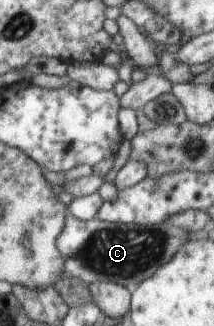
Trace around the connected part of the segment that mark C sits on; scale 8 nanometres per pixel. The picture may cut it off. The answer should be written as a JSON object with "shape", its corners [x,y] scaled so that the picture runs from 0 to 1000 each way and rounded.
{"shape":[[[318,647],[299,666],[299,693],[285,715],[262,727],[266,764],[285,773],[294,791],[285,856],[350,850],[411,877],[458,862],[514,862],[589,877],[650,874],[678,853],[706,850],[734,825],[771,804],[785,804],[808,779],[874,739],[893,718],[874,709],[813,696],[790,678],[762,690],[654,693],[654,690],[537,690],[467,675],[444,666],[421,675],[360,672]]]}

